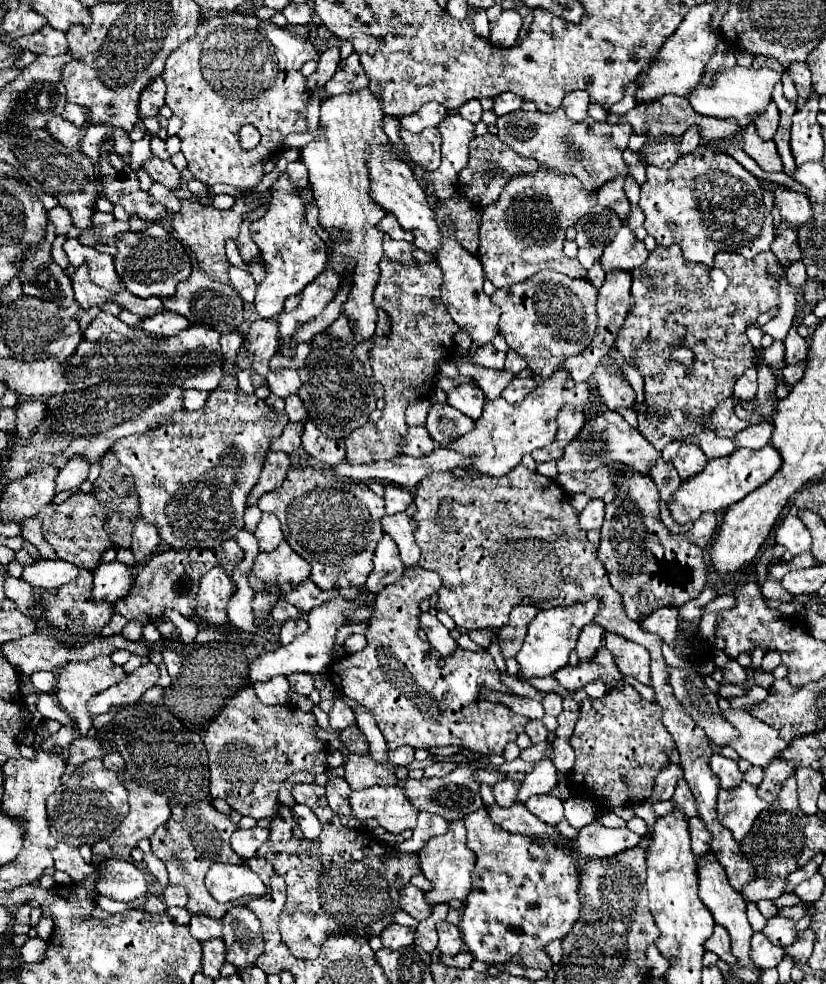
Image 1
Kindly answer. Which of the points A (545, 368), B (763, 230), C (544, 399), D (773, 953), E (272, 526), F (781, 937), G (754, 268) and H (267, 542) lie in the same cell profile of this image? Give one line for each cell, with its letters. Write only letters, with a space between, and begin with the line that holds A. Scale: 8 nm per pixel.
A
B
C
D
E H
F
G

